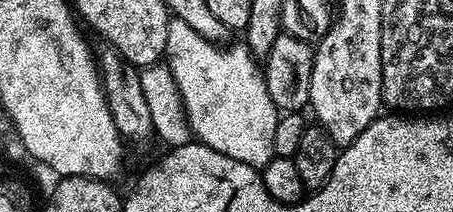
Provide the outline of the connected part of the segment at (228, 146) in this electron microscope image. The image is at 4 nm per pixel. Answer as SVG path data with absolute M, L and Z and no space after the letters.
M172 17L165 64L178 88L192 135L219 153L260 170L274 157L275 126L281 114L271 101L264 73L252 52L243 44L225 46L203 38L187 22Z

